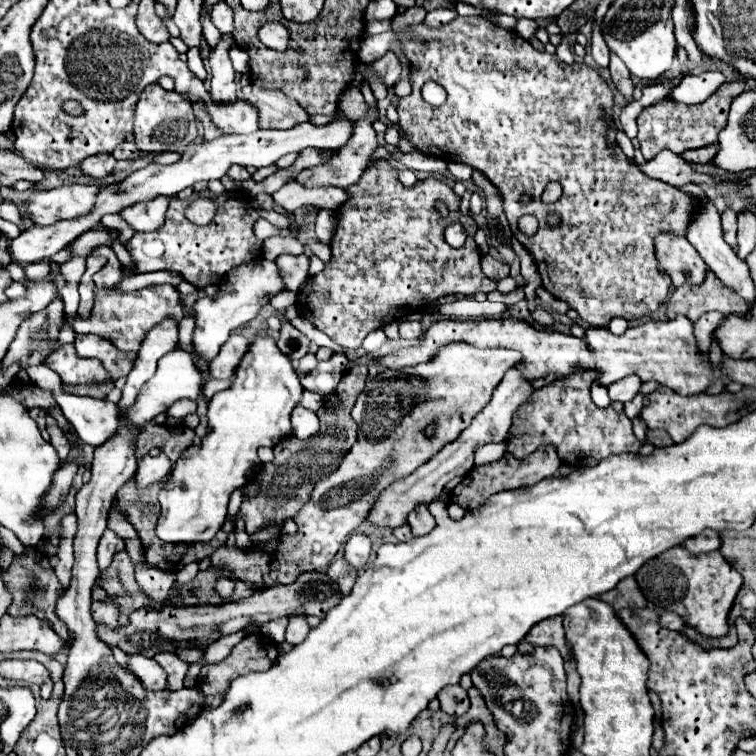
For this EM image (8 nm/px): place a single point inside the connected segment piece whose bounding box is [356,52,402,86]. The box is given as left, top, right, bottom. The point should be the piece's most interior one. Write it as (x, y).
(389, 67)

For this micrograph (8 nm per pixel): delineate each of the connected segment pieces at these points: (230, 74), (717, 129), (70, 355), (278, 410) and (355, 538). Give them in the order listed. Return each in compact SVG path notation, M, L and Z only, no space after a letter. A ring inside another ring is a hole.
M224 36L222 42L210 52L210 68L212 68L212 88L210 94L218 104L230 104L238 98L234 84L234 68L228 58L228 50L234 44L230 36Z
M746 82L744 84L722 84L714 96L706 100L706 104L678 104L674 100L662 100L654 106L648 106L642 110L638 116L638 142L640 150L646 160L654 158L662 148L672 150L674 154L682 154L684 150L690 148L702 148L718 142L718 134L724 130L726 120L728 120L728 108L732 98L738 94L746 92Z
M60 344L48 358L46 366L60 374L64 384L104 384L110 380L102 362L80 358L72 344Z
M268 334L256 336L256 340L250 344L248 352L240 360L232 386L224 392L216 392L208 404L208 434L202 438L200 446L188 448L180 460L174 464L174 470L170 472L170 478L166 480L164 488L158 494L160 500L160 518L156 534L158 538L166 542L210 542L214 534L220 530L228 498L234 488L242 488L254 474L258 472L260 460L256 456L256 450L260 446L274 446L278 440L286 438L286 434L292 432L290 428L290 414L302 400L302 384L300 374L294 370L290 358L276 346L276 340Z
M352 534L350 540L346 542L346 552L344 552L344 558L356 568L360 570L368 556L370 556L370 550L372 550L372 542L366 534Z

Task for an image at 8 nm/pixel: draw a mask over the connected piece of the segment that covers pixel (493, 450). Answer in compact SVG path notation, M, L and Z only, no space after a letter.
M508 442L489 443L481 446L474 454L474 466L499 460L504 456Z

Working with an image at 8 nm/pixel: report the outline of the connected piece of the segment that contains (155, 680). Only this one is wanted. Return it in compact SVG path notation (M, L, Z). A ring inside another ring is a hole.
M138 654L132 656L128 670L132 670L148 690L166 690L168 686L166 672L150 658L144 658Z

